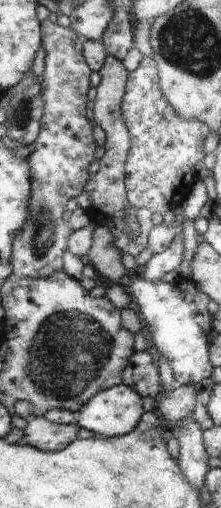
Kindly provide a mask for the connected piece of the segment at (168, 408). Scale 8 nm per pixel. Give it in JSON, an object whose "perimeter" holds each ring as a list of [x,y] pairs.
{"perimeter":[[[181,386],[181,388],[175,388],[167,396],[161,394],[157,398],[157,410],[161,412],[163,418],[171,418],[175,422],[185,422],[195,410],[197,390],[199,390],[199,386]]]}

